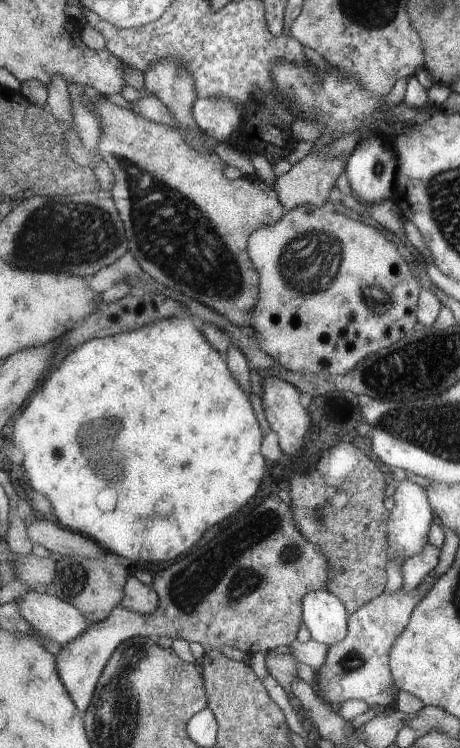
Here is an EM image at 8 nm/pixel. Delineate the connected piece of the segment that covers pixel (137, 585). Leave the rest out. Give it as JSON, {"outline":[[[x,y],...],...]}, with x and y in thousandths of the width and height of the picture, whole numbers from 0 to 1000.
{"outline":[[[285,765],[276,773],[267,789],[267,801],[259,810],[291,820],[320,822],[339,816],[343,810],[343,794],[330,783],[311,781]]]}

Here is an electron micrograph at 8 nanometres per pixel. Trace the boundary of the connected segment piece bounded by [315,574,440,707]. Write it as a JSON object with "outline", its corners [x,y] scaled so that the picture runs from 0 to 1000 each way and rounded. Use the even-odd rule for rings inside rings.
{"outline":[[[926,769],[913,781],[887,791],[872,785],[859,791],[837,791],[830,797],[809,801],[804,806],[783,811],[778,817],[759,822],[754,829],[752,850],[737,860],[726,860],[715,870],[707,886],[687,898],[691,916],[685,918],[693,932],[700,932],[717,944],[737,944],[761,933],[791,936],[809,945],[857,944],[865,930],[865,917],[859,913],[857,901],[850,898],[848,877],[850,866],[859,864],[861,854],[891,832],[893,822],[900,821],[904,810],[926,797],[926,793],[941,785],[941,781],[957,770]]]}

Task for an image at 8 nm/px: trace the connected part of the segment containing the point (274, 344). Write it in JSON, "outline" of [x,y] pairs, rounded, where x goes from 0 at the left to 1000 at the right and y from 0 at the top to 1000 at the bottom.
{"outline":[[[659,273],[635,281],[620,282],[613,291],[593,301],[578,301],[557,306],[539,320],[537,336],[554,360],[563,364],[563,397],[559,405],[541,418],[546,422],[543,436],[552,439],[559,449],[561,463],[578,473],[600,480],[626,495],[654,499],[678,499],[683,505],[722,505],[726,501],[748,501],[772,489],[787,484],[800,475],[809,475],[817,468],[848,464],[850,460],[865,457],[878,448],[887,447],[900,436],[909,433],[909,406],[913,382],[900,374],[900,366],[883,348],[865,340],[865,334],[824,310],[813,299],[787,291],[765,294],[752,287],[730,286],[717,275],[691,278],[687,274]]]}

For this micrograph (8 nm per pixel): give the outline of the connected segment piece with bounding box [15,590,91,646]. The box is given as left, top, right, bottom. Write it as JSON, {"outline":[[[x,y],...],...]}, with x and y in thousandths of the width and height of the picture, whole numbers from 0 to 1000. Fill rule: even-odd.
{"outline":[[[89,789],[59,790],[33,806],[70,842],[83,842],[135,864],[183,848],[198,837],[163,809]]]}

